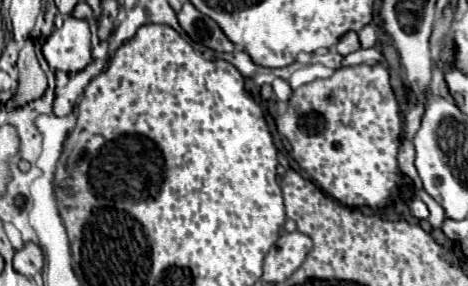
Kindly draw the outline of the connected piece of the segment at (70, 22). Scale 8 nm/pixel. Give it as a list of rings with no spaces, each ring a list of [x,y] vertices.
[[[67,17],[61,29],[55,29],[43,43],[43,57],[51,69],[61,69],[67,73],[81,71],[91,59],[89,43],[89,23],[85,19]]]

